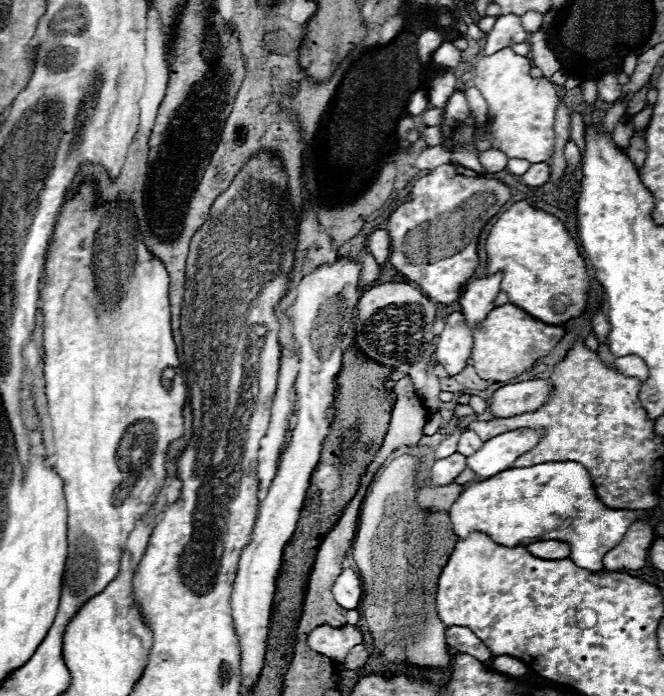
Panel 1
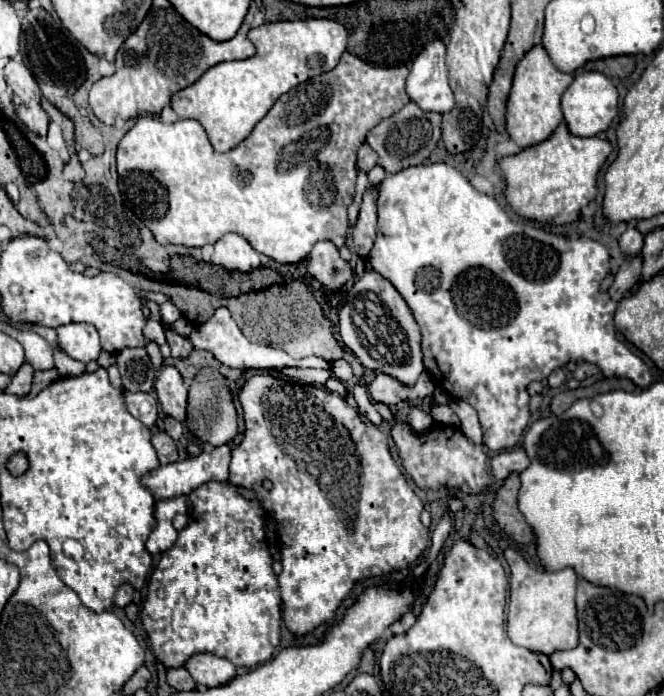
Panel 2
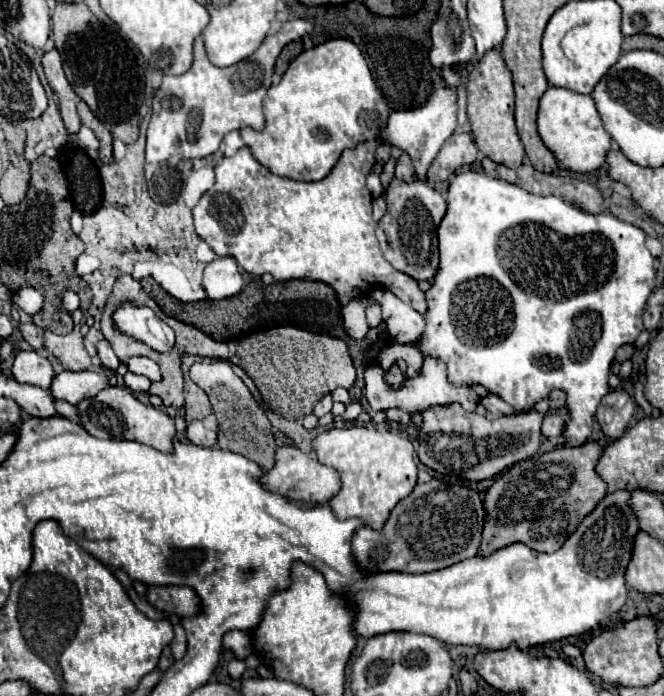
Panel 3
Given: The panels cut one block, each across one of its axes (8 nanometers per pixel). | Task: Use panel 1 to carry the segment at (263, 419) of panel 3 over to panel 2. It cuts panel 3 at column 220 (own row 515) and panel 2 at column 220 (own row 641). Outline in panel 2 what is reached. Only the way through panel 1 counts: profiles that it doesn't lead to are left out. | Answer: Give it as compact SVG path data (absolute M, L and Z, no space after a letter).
M194 378L188 396L188 416L186 416L188 430L200 440L212 446L228 444L238 434L238 414L232 402L232 392L226 384L226 378Z

